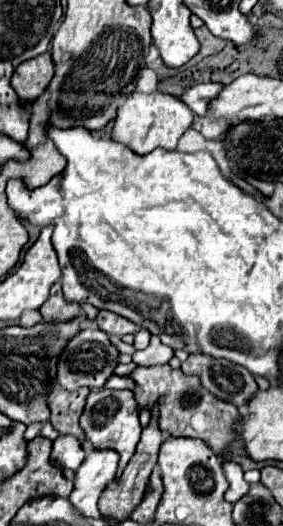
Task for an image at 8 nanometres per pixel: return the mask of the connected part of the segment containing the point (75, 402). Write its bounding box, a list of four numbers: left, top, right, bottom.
[48,388,90,440]

